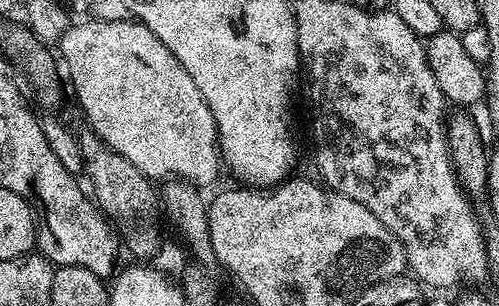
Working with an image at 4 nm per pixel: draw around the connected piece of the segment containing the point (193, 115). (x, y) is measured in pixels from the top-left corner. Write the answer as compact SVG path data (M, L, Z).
M89 20L71 24L56 42L57 52L60 57L62 52L66 60L78 105L90 124L87 126L105 145L112 147L112 151L124 155L132 167L140 167L142 174L155 182L177 179L199 187L212 184L218 172L224 169L222 150L218 147L218 128L208 103L204 103L204 95L200 95L200 87L192 83L192 75L180 67L180 59L176 59L141 21Z

